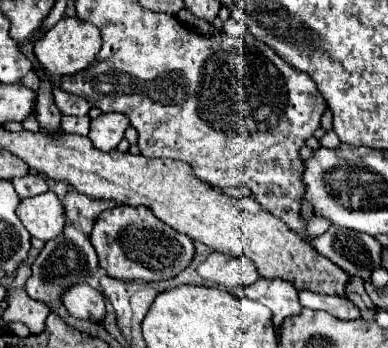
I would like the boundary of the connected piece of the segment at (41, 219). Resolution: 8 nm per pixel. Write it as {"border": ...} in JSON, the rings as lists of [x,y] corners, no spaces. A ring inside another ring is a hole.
{"border":[[[54,192],[22,200],[16,212],[26,230],[34,238],[40,238],[42,242],[54,240],[56,236],[62,234],[62,228],[70,224],[66,218],[64,204]]]}

